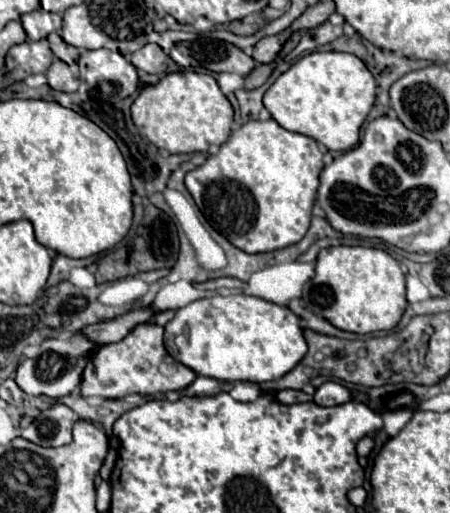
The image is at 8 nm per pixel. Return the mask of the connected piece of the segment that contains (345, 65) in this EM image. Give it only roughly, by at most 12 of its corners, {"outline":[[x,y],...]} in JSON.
{"outline":[[309,53],[263,97],[287,131],[357,145],[375,79],[351,53]]}

